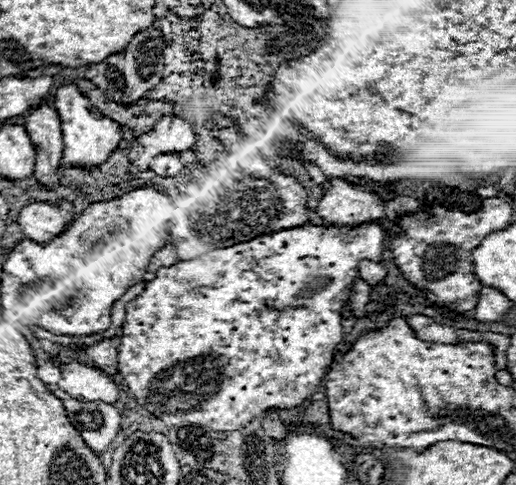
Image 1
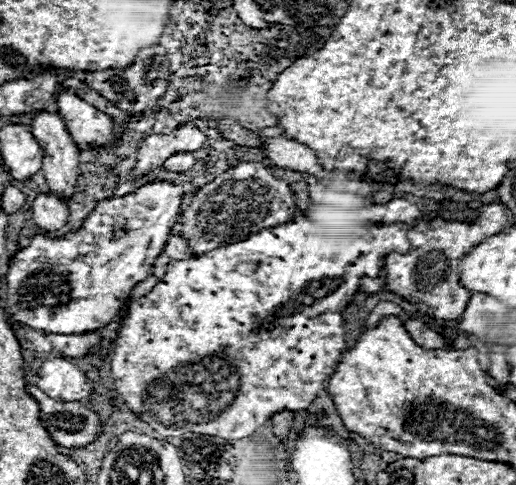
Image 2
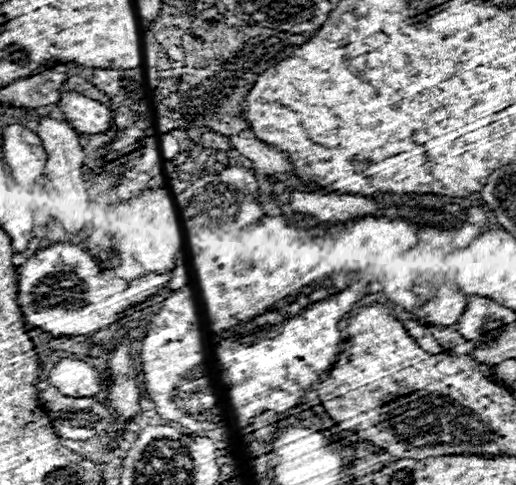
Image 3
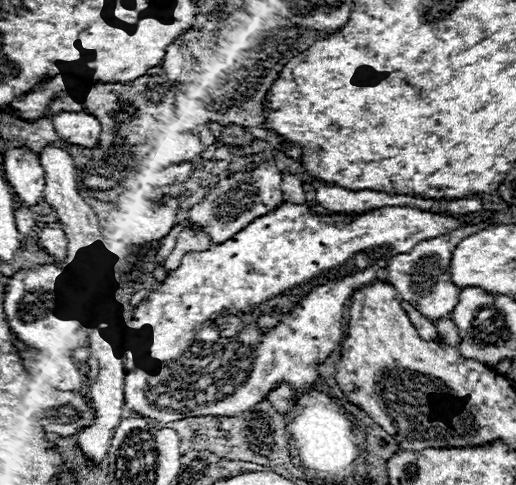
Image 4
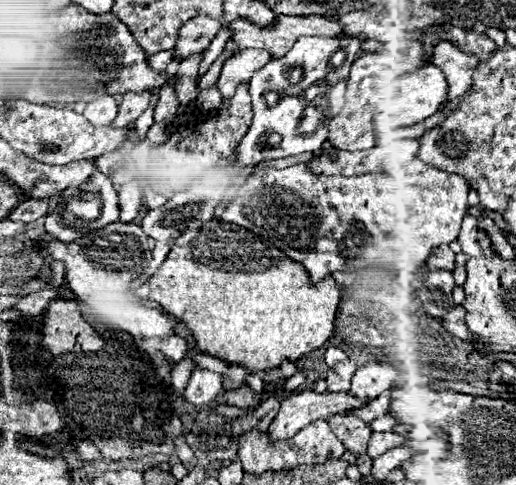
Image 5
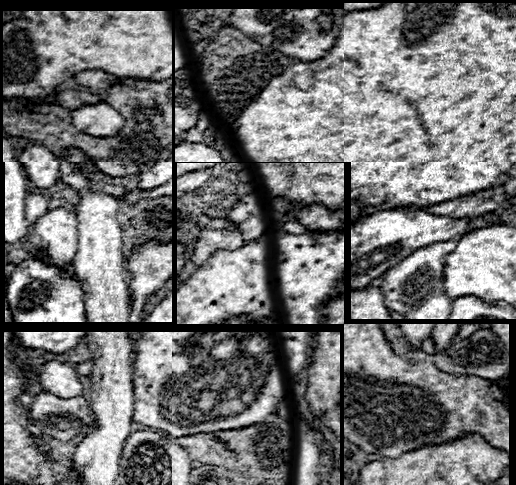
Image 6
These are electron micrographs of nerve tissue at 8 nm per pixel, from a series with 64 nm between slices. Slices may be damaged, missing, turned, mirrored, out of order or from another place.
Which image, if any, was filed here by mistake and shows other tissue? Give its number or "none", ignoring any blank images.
5

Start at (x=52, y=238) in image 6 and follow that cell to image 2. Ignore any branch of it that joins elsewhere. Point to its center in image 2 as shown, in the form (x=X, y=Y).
(x=51, y=214)

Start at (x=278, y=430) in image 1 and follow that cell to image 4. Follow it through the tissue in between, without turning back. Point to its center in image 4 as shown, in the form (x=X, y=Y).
(x=283, y=398)

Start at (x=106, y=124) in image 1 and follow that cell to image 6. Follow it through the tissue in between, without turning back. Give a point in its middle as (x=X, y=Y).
(x=99, y=120)

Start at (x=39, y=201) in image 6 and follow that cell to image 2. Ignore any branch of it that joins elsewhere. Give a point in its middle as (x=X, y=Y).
(x=12, y=200)

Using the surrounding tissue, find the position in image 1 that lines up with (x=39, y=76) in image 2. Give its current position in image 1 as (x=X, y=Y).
(x=42, y=74)

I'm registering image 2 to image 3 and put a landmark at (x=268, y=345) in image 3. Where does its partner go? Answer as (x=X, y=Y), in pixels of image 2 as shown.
(x=278, y=339)

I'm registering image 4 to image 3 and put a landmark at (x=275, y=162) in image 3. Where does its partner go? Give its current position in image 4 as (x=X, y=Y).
(x=299, y=153)

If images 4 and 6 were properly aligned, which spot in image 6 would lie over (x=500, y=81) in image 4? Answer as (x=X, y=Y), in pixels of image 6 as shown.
(x=486, y=94)

